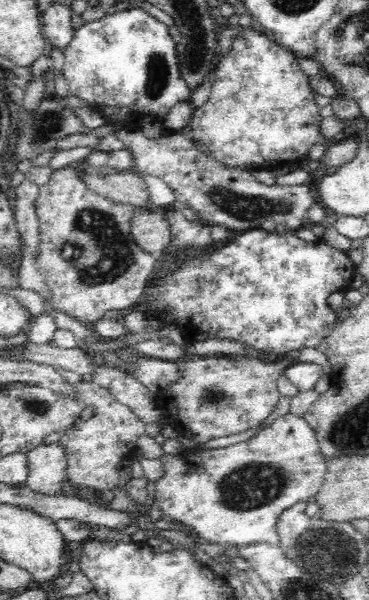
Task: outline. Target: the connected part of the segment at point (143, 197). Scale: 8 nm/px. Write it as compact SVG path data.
M86 169L84 171L84 181L90 185L92 191L96 191L100 197L130 205L132 209L150 209L154 207L154 199L150 197L148 183L142 179L138 171L112 171L108 175L94 175L94 171Z

